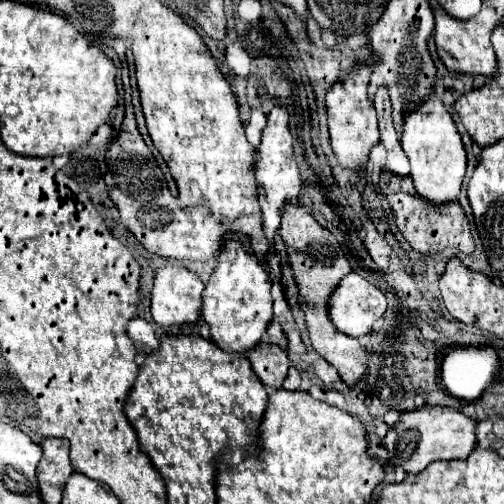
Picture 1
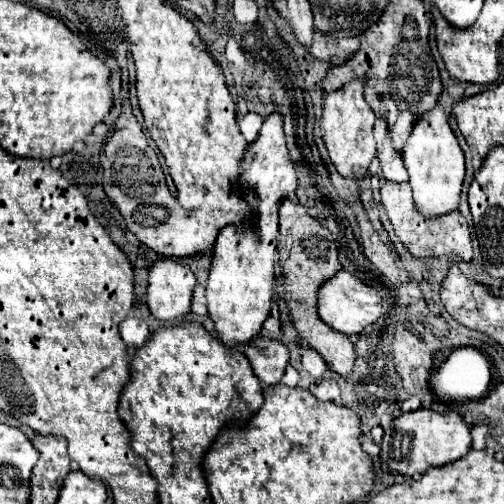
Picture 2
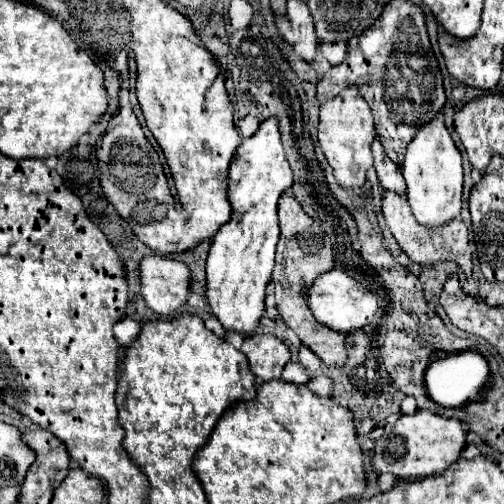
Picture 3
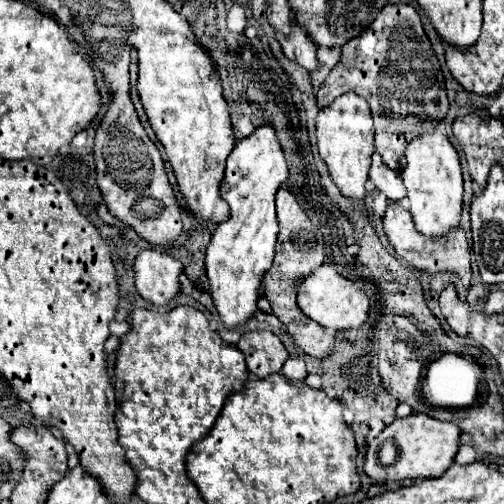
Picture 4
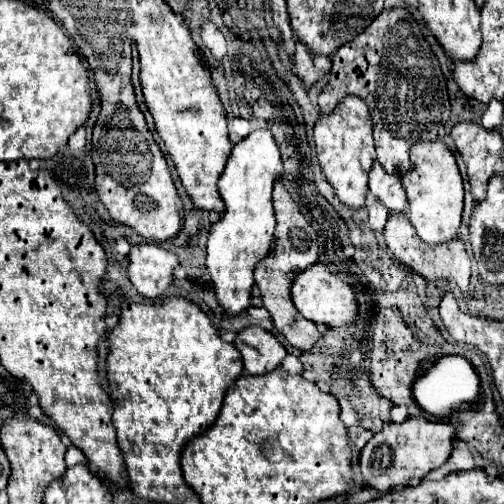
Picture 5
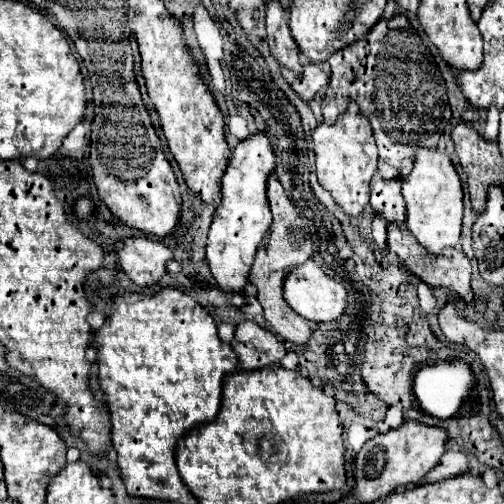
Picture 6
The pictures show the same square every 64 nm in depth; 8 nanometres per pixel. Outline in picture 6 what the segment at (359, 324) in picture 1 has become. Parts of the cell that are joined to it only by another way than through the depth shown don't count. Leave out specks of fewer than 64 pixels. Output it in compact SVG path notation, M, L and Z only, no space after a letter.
M308 260L308 264L302 264L300 268L294 268L284 282L284 298L292 310L296 310L300 316L304 316L310 322L336 322L342 314L346 314L348 306L348 290L334 278L326 276L322 268Z

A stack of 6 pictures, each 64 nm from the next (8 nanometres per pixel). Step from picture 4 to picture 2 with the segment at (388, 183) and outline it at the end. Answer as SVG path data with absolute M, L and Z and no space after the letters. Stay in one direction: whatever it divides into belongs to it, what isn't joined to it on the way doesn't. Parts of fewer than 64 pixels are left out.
M376 116L374 138L378 144L380 176L390 180L390 182L406 182L408 172L404 168L404 160L402 160L402 154L396 152L396 148L392 146L390 132L388 132L388 120L384 120L384 116Z

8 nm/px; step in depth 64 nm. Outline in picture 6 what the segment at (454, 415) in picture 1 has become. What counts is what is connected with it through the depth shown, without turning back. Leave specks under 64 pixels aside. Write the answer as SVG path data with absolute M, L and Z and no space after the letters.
M418 420L404 422L400 428L392 428L386 434L370 438L360 454L356 454L356 490L354 496L360 502L374 502L384 494L394 492L398 486L418 484L440 462L446 452L448 432L438 426L426 426Z

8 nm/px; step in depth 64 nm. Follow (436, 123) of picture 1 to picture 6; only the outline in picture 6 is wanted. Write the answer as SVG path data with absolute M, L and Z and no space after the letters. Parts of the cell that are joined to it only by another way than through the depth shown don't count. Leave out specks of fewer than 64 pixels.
M418 148L412 172L402 178L402 194L406 200L406 228L432 254L456 246L462 224L462 182L446 152L440 148Z

